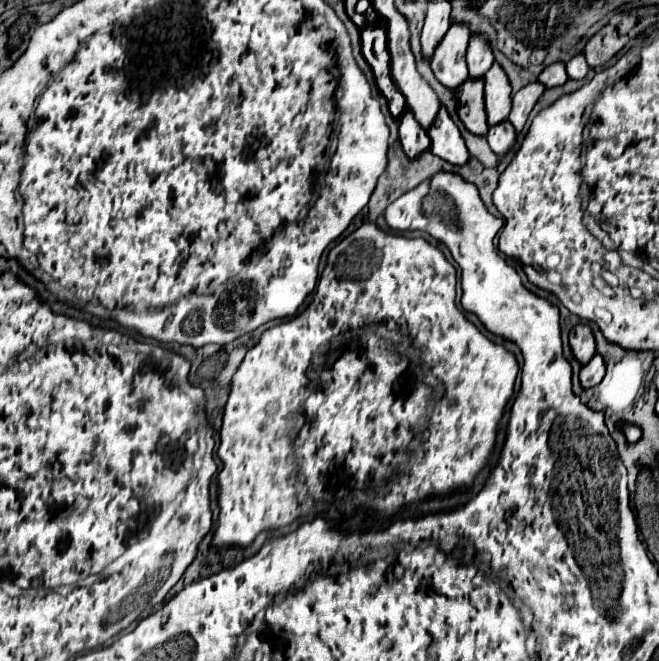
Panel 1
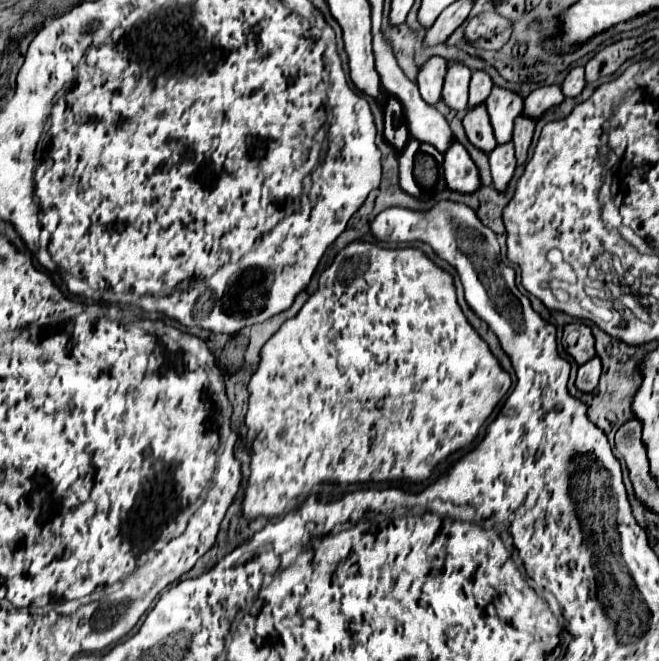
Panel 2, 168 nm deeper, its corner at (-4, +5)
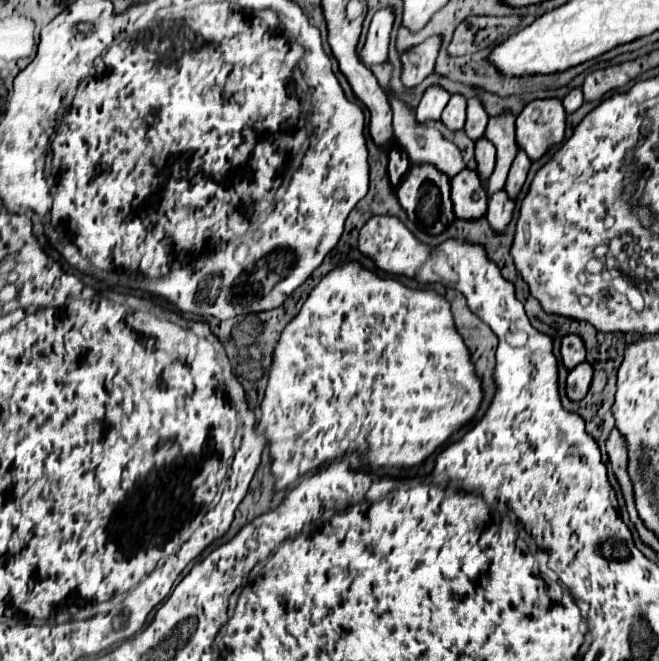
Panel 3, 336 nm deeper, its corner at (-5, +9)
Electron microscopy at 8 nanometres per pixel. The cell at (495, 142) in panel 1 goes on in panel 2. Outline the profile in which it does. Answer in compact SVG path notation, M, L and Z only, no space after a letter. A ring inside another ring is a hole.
M505 142L501 146L495 146L495 150L489 154L489 162L491 162L493 184L497 184L499 190L505 190L507 182L511 180L511 176L515 172L515 166L517 166L513 142Z

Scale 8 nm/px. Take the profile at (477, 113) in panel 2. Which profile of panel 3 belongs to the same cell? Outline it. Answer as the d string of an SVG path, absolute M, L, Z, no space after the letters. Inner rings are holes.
M486 138L482 142L476 144L476 162L478 162L478 176L480 176L480 182L486 184L492 170L494 170L494 164L496 164L496 150L494 150L494 144L488 142Z

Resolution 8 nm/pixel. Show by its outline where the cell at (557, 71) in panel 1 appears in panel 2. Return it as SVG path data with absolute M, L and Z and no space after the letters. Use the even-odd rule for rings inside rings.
M549 84L549 86L539 86L537 90L533 90L527 98L525 98L525 114L527 116L533 116L535 120L545 112L549 110L551 106L555 104L561 104L563 100L563 92L561 92L561 86L557 84Z

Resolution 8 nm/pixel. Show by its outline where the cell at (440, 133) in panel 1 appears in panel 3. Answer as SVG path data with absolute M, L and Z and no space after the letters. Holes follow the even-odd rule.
M462 170L462 174L450 180L450 186L454 214L458 220L480 220L486 216L488 196L478 178L474 178L474 170Z

